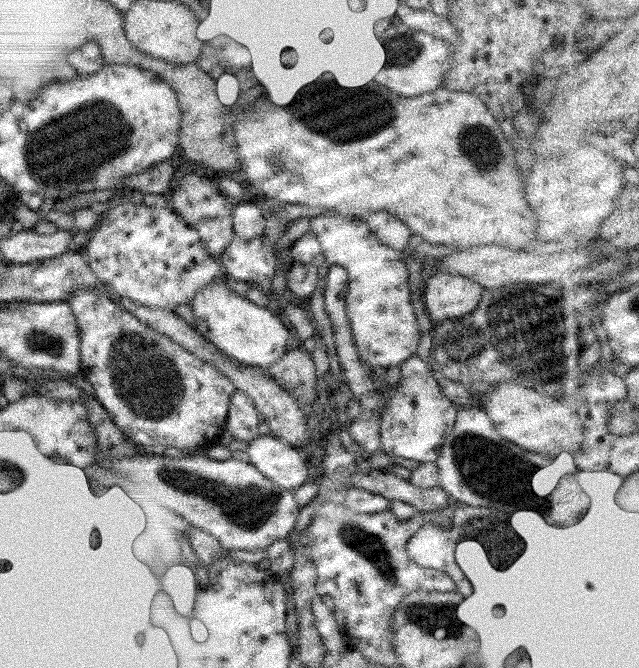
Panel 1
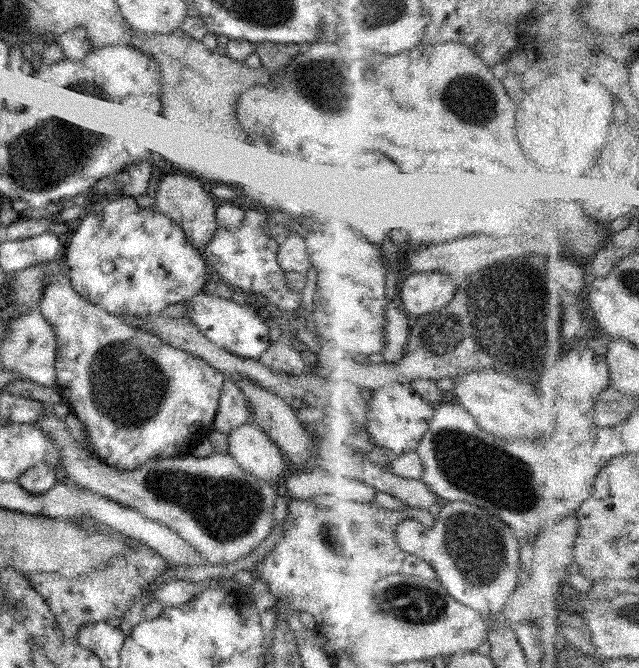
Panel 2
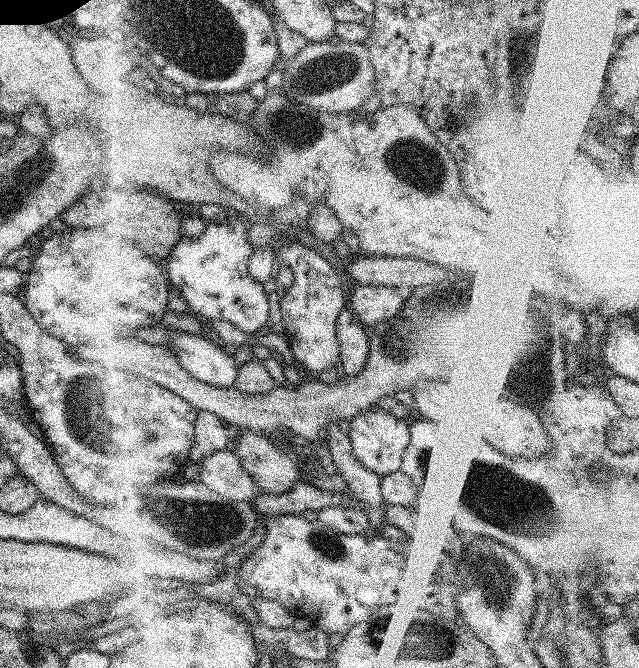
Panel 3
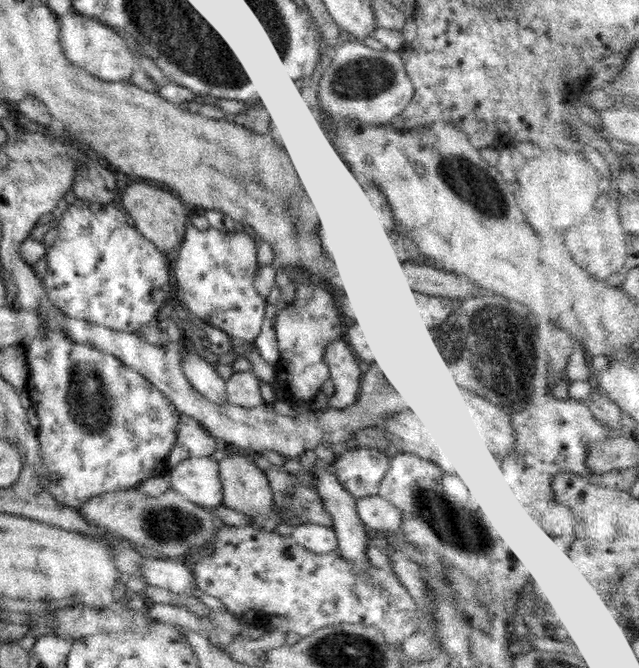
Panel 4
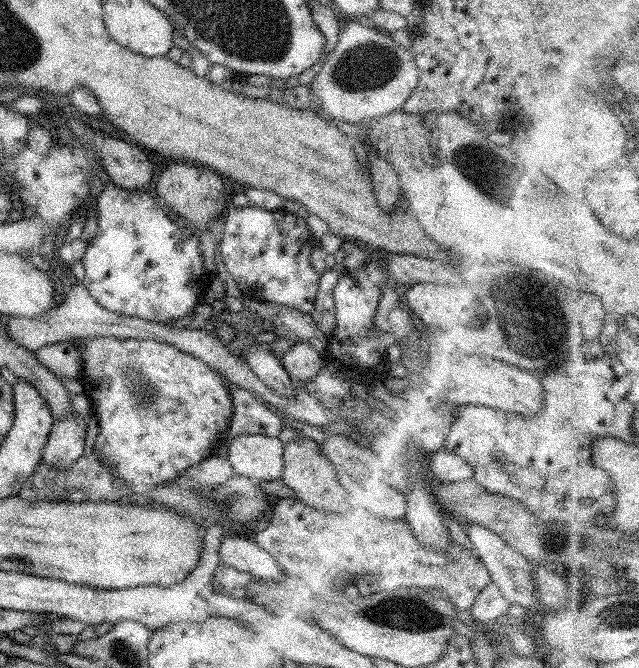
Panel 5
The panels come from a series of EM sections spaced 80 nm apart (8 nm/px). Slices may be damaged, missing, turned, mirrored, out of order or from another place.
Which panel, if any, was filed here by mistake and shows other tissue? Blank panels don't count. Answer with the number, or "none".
none

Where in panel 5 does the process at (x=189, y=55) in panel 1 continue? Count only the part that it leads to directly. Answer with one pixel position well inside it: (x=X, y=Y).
(x=133, y=24)

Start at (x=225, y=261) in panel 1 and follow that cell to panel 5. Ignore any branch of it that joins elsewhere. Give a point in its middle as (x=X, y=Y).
(x=266, y=253)

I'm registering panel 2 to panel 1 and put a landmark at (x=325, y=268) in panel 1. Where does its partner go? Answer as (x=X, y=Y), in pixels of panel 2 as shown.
(x=309, y=277)

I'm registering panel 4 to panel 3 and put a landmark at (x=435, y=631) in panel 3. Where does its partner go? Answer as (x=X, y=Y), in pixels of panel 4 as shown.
(x=377, y=642)

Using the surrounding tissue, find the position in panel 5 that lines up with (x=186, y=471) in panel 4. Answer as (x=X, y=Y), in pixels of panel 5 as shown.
(x=246, y=449)

